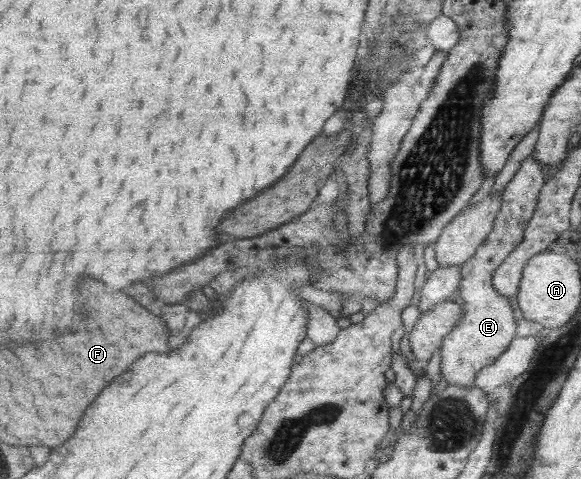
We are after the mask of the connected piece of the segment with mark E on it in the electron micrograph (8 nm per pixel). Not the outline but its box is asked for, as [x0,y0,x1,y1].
[440,155,545,387]

